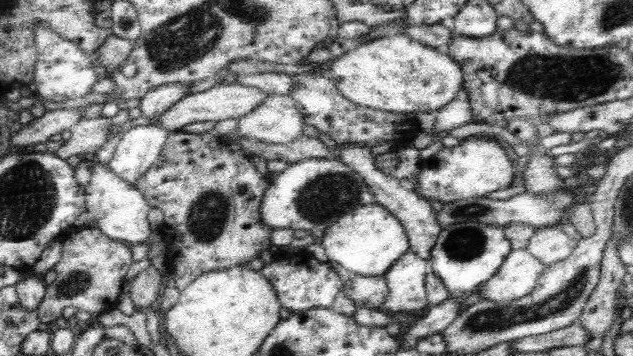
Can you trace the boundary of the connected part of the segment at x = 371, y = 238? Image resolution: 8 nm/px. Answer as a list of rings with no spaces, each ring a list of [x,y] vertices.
[[[359,205],[344,213],[334,225],[326,226],[319,241],[328,256],[328,262],[342,271],[364,277],[382,276],[386,270],[409,249],[409,239],[401,222],[383,205]]]

